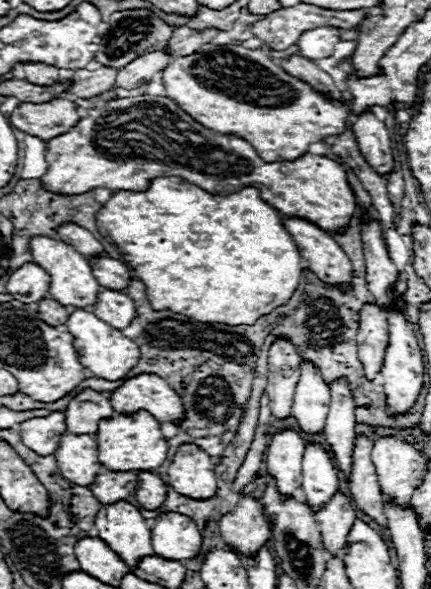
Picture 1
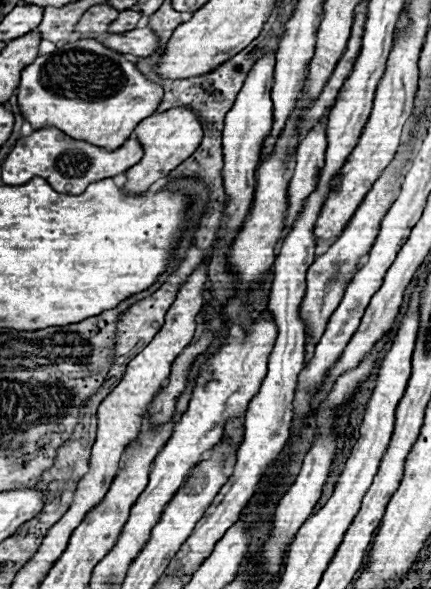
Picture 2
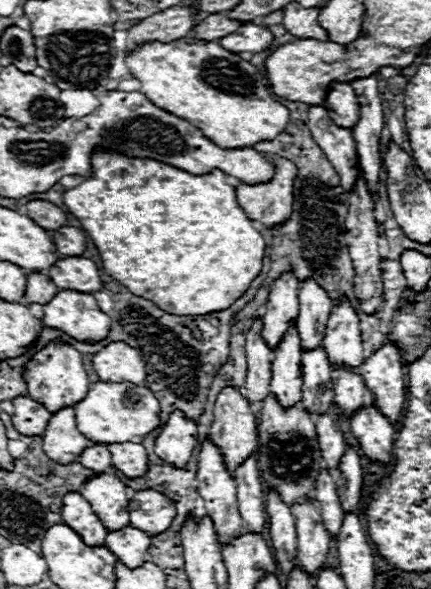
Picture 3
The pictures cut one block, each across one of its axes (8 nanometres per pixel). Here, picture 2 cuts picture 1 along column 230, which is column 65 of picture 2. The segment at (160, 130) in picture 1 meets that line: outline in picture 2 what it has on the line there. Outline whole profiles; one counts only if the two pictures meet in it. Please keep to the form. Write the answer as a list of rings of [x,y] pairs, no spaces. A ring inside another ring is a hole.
[[[44,128],[16,142],[14,150],[8,154],[8,158],[2,164],[2,180],[4,184],[12,186],[12,184],[26,184],[34,176],[42,176],[58,192],[80,194],[86,190],[90,182],[102,178],[114,178],[126,172],[130,166],[134,166],[140,158],[142,158],[142,148],[136,138],[130,138],[120,148],[106,152],[94,144],[66,136],[58,128]]]

